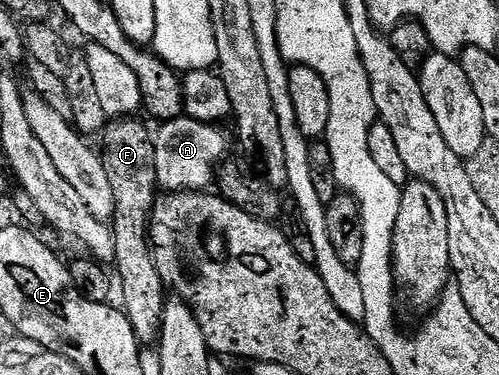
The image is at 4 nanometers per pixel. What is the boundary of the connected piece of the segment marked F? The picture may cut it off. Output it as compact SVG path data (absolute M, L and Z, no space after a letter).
M118 117L107 122L100 135L100 154L114 202L112 267L113 270L118 270L117 286L118 283L122 286L120 307L126 312L139 344L154 345L160 338L164 306L164 288L155 271L154 252L150 245L150 210L154 206L159 186L154 168L154 140L151 128L146 128L136 120L134 117Z

